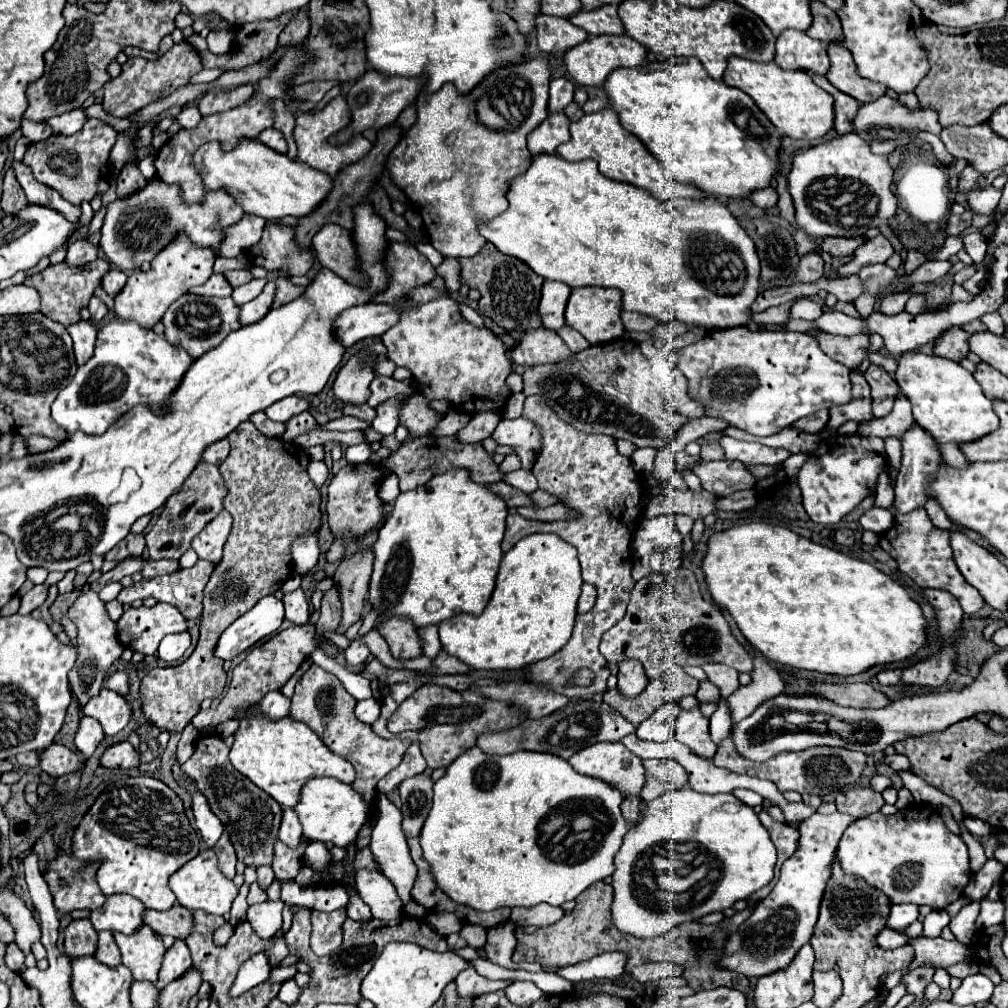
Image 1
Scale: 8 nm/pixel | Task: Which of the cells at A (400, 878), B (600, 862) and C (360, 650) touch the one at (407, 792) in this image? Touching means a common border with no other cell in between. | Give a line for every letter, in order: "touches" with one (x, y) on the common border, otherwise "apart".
A: touches (400, 825)
B: touches (429, 810)
C: apart

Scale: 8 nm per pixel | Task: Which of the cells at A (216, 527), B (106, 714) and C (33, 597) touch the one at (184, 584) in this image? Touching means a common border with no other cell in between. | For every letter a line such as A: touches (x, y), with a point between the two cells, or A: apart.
A: touches (207, 560)
B: apart
C: apart

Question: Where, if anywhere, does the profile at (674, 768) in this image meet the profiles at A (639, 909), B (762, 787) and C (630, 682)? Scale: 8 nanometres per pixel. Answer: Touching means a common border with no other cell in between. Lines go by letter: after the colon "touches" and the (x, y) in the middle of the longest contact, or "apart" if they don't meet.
A: touches (678, 788)
B: touches (673, 760)
C: apart

